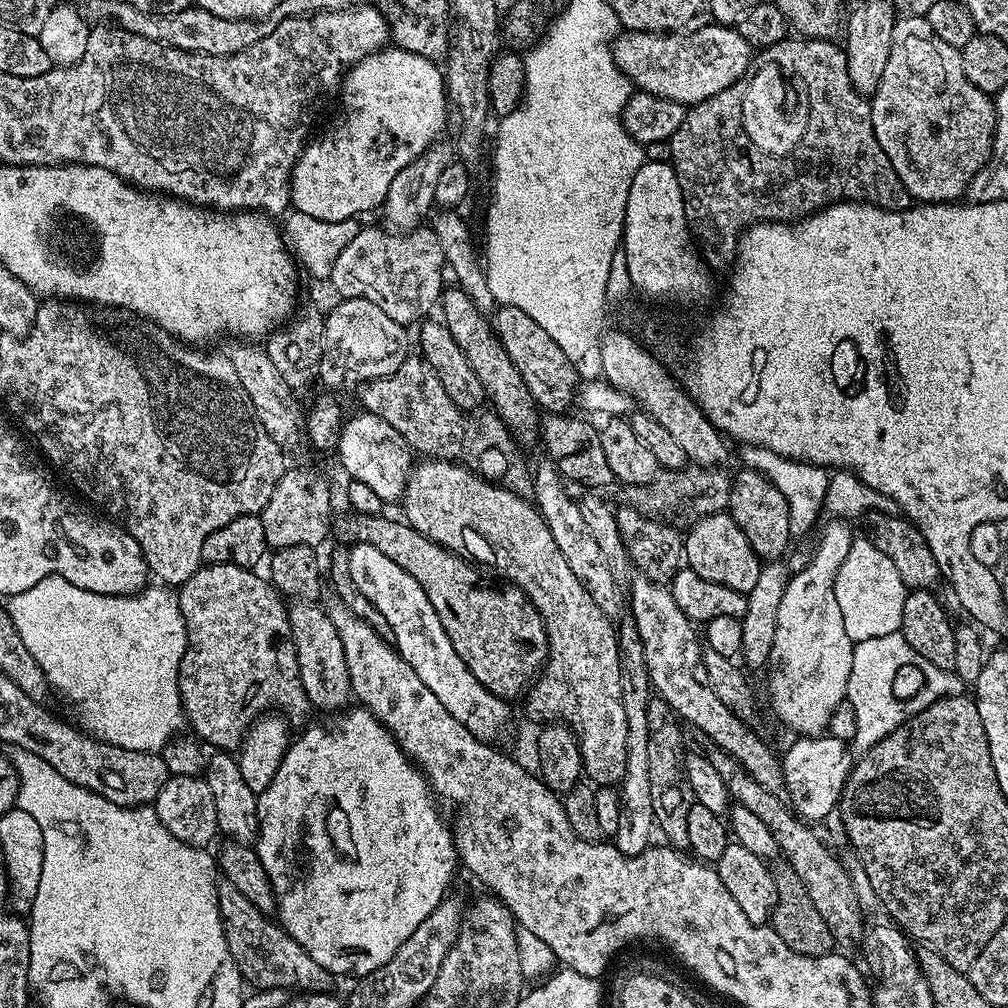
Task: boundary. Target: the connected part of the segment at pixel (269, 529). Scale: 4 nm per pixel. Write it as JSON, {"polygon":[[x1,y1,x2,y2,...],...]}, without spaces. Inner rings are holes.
{"polygon":[[289,467,282,474,278,486,274,486,274,494,270,494,270,502,266,502,263,512,259,513,262,526,266,526,266,542,269,549,289,548,290,546,320,546,330,536,330,517,332,512,332,488,328,480,320,472,312,468]]}

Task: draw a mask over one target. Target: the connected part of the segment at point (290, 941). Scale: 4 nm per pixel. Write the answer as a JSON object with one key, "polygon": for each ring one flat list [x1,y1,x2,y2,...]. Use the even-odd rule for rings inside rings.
{"polygon":[[221,879,216,893,230,954,249,985,254,984,252,986,257,989,299,990,304,994,326,992,333,987,331,984,334,983,334,977,324,968,323,963,310,958,310,954,306,954,306,950,302,950,302,946,298,946,298,942,294,942,294,938,290,938,290,934,275,919,272,921,272,918,260,912,258,906,248,901,230,881]]}

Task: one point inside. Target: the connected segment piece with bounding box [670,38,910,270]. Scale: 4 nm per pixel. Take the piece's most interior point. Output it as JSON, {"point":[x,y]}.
{"point":[729,183]}

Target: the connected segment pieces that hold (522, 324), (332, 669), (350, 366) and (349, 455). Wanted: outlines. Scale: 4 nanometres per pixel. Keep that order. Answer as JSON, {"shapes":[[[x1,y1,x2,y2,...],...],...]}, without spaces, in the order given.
{"shapes":[[[514,306,497,307,490,323,500,338,500,344,510,354,510,360,518,366,518,372,537,405,548,414,571,409,568,407,574,404,578,392,578,373,570,358,562,354,562,346,558,346,558,342,554,342,554,338,550,338,534,318,530,318,530,314,522,314,522,310]],[[296,602,288,608,288,621,309,705,313,709,321,708,324,714,347,709,353,694,346,670,346,654,342,652,342,638,338,638,338,630,334,630,334,622,330,622,327,611,316,602]],[[354,297,349,300,341,299,324,317,324,349,320,363,320,380,328,383,329,389,340,388,343,384,352,384,355,380,367,382,383,376,394,374,398,366,410,355,408,336,404,333,405,325,401,321,390,318,385,311,380,310,372,301,364,297]],[[365,411,359,415,353,420,348,418,343,421,338,445,340,464,349,472,352,480,366,482,366,486,378,494,380,501,399,501,404,495,404,483,408,481,408,473,414,464,414,453,408,447,406,438,402,438,402,434,398,434,390,422]]]}

